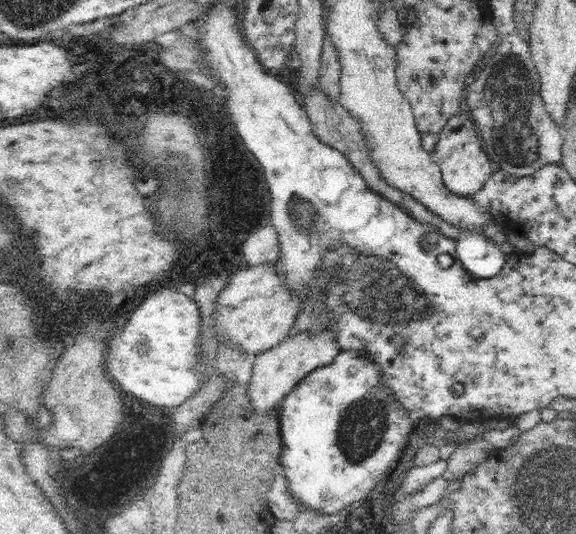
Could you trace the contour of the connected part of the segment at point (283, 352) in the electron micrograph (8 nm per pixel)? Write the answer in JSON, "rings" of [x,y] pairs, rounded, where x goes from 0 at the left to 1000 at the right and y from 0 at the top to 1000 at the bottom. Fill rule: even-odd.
{"rings":[[[568,607],[561,616],[554,627],[550,624],[509,624],[483,648],[460,655],[439,669],[441,680],[438,685],[438,702],[431,715],[429,738],[436,751],[436,760],[439,760],[450,779],[453,775],[460,779],[467,768],[476,768],[479,775],[486,775],[490,753],[497,738],[502,738],[503,730],[509,730],[524,708],[530,708],[543,693],[557,685],[568,685],[568,682],[578,678],[582,667],[590,659],[589,642],[585,642],[582,620],[573,612],[573,607]]]}

